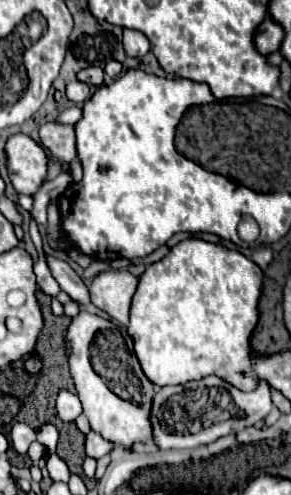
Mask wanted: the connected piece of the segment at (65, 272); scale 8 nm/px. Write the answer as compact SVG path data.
M47 256L47 264L51 268L51 274L55 276L55 280L59 282L61 290L65 290L75 302L79 304L91 304L91 298L89 298L89 288L87 284L83 282L83 278L77 276L77 272L65 262L65 260L59 260L55 256Z

